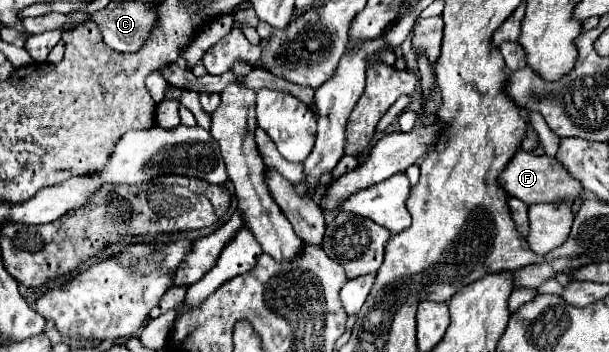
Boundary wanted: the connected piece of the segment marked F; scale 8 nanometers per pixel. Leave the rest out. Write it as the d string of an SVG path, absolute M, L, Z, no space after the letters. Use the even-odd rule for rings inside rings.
M524 149L516 151L516 155L510 159L510 163L506 165L506 169L498 179L506 195L516 197L528 205L544 203L544 201L570 201L578 197L578 193L582 191L582 185L554 157L548 157L548 155L540 157Z

